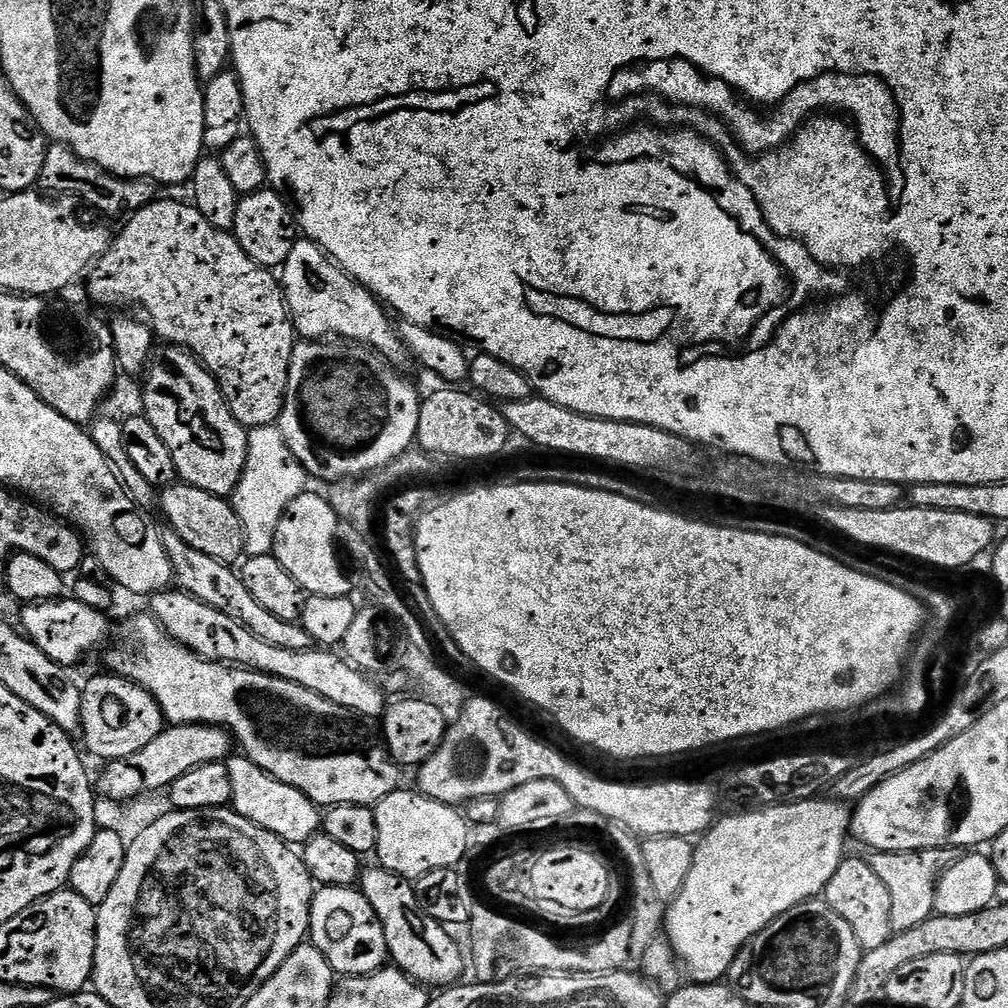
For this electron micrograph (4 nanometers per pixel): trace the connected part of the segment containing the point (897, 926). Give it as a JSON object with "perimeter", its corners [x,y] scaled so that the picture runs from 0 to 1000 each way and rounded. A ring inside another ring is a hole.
{"perimeter":[[[924,841],[914,845],[867,845],[862,844],[859,852],[863,863],[879,875],[883,883],[883,899],[885,900],[886,926],[898,925],[911,915],[919,915],[929,905],[929,877],[933,866],[938,864],[952,854],[954,848],[951,841]]]}

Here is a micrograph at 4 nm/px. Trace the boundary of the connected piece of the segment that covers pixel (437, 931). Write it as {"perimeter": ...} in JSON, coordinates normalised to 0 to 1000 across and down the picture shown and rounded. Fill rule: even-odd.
{"perimeter":[[[370,859],[362,860],[355,874],[356,884],[371,899],[371,907],[379,915],[379,923],[383,927],[383,938],[388,955],[402,964],[418,977],[441,975],[440,964],[448,964],[452,952],[456,948],[456,940],[441,918],[436,917],[423,903],[419,903],[413,895],[413,882],[410,874],[387,863]]]}

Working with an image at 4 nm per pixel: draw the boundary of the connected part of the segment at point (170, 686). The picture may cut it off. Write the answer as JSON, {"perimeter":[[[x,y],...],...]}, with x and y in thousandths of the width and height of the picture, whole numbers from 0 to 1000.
{"perimeter":[[[150,609],[144,611],[135,611],[123,623],[123,628],[119,631],[119,636],[115,640],[112,638],[106,644],[108,668],[122,671],[124,675],[130,675],[131,678],[139,683],[145,684],[149,689],[157,696],[161,704],[164,715],[168,719],[173,718],[211,718],[213,722],[223,722],[225,726],[230,727],[230,733],[236,739],[237,745],[251,754],[261,766],[267,766],[272,772],[300,784],[304,792],[308,792],[315,800],[332,800],[334,798],[360,798],[362,800],[372,800],[379,792],[383,792],[388,786],[394,785],[398,781],[397,766],[398,759],[394,758],[388,750],[385,749],[384,741],[379,737],[378,731],[368,722],[368,717],[363,716],[362,711],[353,706],[343,704],[343,700],[335,700],[335,696],[327,696],[327,692],[319,692],[319,688],[312,688],[312,685],[304,685],[304,681],[296,681],[296,677],[284,677],[284,673],[269,671],[263,667],[253,667],[250,663],[240,663],[224,659],[216,655],[204,655],[200,651],[189,647],[185,641],[181,641],[168,629],[164,623],[156,617],[155,612]]]}

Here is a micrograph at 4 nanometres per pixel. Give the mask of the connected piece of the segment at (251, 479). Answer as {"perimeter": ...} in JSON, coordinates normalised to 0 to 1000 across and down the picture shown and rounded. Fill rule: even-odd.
{"perimeter":[[[265,421],[246,426],[246,457],[232,489],[232,503],[244,530],[246,552],[264,552],[273,545],[274,523],[280,510],[304,486],[308,473],[288,450],[277,424]]]}

